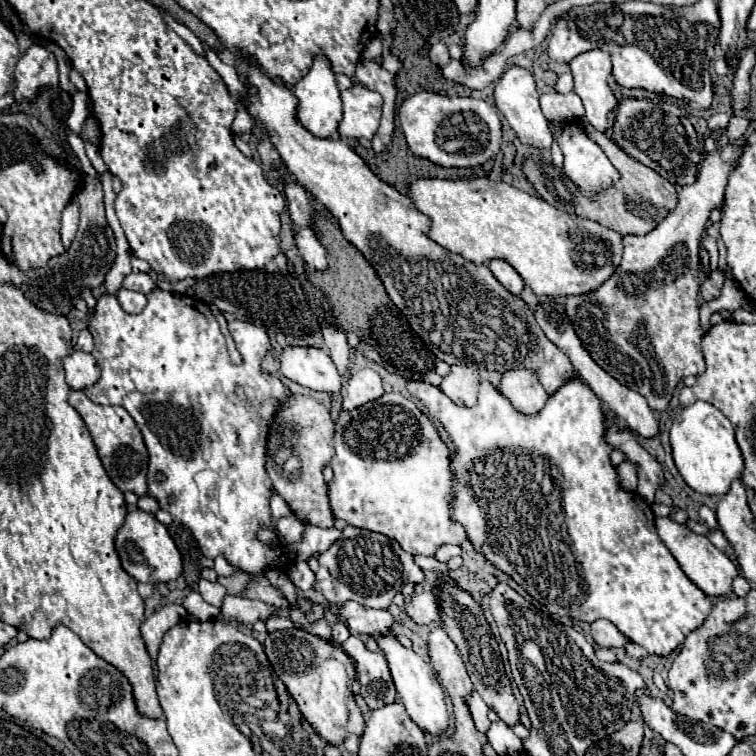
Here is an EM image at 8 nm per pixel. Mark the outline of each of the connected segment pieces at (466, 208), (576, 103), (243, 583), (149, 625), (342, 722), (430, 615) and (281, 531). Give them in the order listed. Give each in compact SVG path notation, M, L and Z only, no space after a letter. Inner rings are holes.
M476 176L470 180L442 180L442 178L418 178L408 186L408 196L414 202L414 208L430 218L428 238L438 242L448 252L460 254L462 258L474 264L488 264L494 258L506 260L522 280L538 296L570 296L584 294L598 288L608 280L620 264L622 256L622 234L606 228L598 222L592 222L584 216L568 214L556 210L540 196L528 194L504 182L494 182L488 176Z
M548 92L540 96L540 106L548 122L563 121L570 122L572 118L582 114L582 100L574 94L568 92Z
M239 572L231 577L218 577L218 582L225 586L227 593L230 595L240 596L242 591L247 587L252 576L245 572Z
M168 604L168 606L162 606L158 608L150 618L144 620L142 624L142 638L146 642L146 648L148 648L148 654L150 658L154 660L154 674L158 676L158 666L156 666L156 654L158 654L158 646L164 638L164 634L176 626L178 622L182 622L184 618L188 616L188 612L178 606L178 604Z
M278 630L268 634L264 650L274 672L286 684L300 712L320 734L320 738L324 738L328 744L338 744L348 734L364 732L364 718L352 694L356 668L352 658L342 648L306 630Z
M434 590L414 592L412 598L406 602L404 610L416 624L432 624L432 622L436 622L440 618Z
M294 514L276 520L276 532L278 536L282 536L284 544L292 544L294 540L298 540L298 536L302 536L302 528L304 524Z

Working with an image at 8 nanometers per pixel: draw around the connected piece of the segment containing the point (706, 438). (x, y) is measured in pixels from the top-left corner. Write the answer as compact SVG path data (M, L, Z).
M696 402L676 416L670 428L670 444L676 468L684 482L700 494L722 496L730 490L730 482L742 474L744 462L742 452L734 440L734 428L730 420L708 402Z

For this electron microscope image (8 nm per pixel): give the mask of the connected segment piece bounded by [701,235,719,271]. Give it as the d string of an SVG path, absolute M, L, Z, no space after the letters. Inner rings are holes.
M705 235L702 238L701 244L704 246L704 248L706 248L706 251L708 252L711 271L715 270L718 267L719 261L719 252L716 240L709 235Z

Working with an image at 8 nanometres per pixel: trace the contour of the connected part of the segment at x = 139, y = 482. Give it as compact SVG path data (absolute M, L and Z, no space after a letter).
M70 392L68 398L70 406L76 408L76 412L82 416L86 428L92 434L92 440L96 444L98 456L110 476L110 480L122 490L122 492L134 492L136 496L144 496L148 494L148 486L146 486L146 472L148 472L148 452L142 440L140 430L136 428L134 420L130 418L130 414L118 406L100 406L94 404L92 400L86 398L84 392Z

